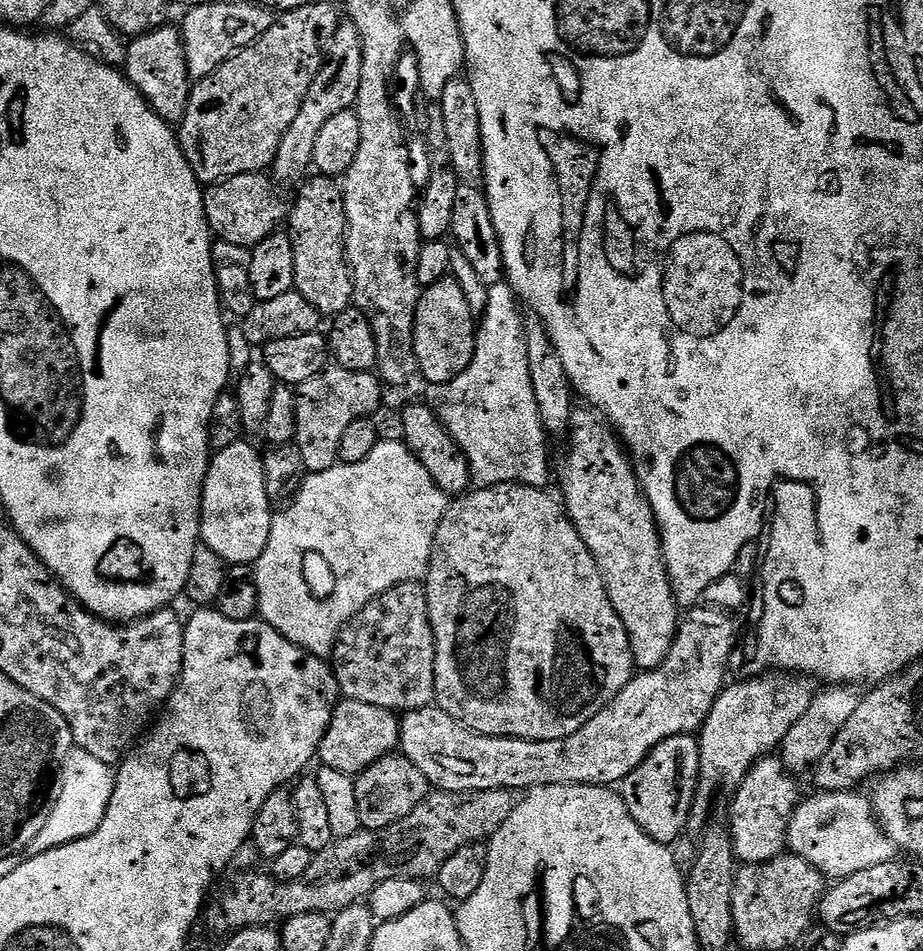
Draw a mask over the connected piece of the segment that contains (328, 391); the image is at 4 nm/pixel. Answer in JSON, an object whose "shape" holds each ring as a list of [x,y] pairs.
{"shape":[[[329,366],[323,372],[314,374],[314,378],[306,378],[295,389],[296,394],[296,439],[294,443],[298,450],[302,450],[302,459],[305,460],[309,473],[330,470],[339,461],[340,447],[345,431],[350,427],[350,422],[371,417],[372,411],[380,407],[382,381],[379,375],[372,372],[351,372],[345,368]]]}

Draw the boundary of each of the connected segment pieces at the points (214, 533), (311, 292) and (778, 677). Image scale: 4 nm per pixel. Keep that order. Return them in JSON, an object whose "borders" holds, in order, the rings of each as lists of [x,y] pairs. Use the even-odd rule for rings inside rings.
{"borders":[[[[241,442],[211,457],[200,507],[200,538],[228,566],[255,565],[270,542],[274,505],[266,494],[264,458],[261,449]]],[[[316,174],[303,181],[298,191],[286,216],[286,232],[294,246],[295,291],[317,308],[321,317],[331,318],[354,304],[354,277],[348,267],[346,251],[345,189],[333,177]]],[[[769,670],[762,676],[744,678],[741,684],[729,683],[720,691],[720,696],[714,702],[714,710],[710,710],[698,733],[700,787],[688,819],[689,833],[703,833],[710,820],[708,811],[712,808],[712,795],[719,788],[735,790],[758,761],[779,749],[786,734],[790,734],[790,729],[794,727],[794,722],[798,722],[798,718],[810,710],[810,702],[817,691],[818,684],[813,677],[783,670]]]]}

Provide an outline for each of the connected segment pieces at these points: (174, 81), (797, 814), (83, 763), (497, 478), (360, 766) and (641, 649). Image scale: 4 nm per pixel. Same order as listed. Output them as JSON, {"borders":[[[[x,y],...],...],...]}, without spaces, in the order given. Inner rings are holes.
{"borders":[[[[165,26],[156,28],[152,32],[144,32],[141,36],[135,37],[128,45],[128,53],[126,54],[123,71],[126,73],[128,81],[144,95],[148,105],[150,105],[167,124],[178,126],[184,120],[194,81],[188,69],[188,63],[186,62],[184,33],[179,27],[172,27],[173,26]]],[[[859,791],[822,792],[816,796],[805,795],[797,803],[794,814],[788,823],[787,851],[791,855],[810,862],[829,881],[845,880],[850,874],[858,874],[858,870],[870,870],[870,866],[882,866],[882,862],[890,862],[894,858],[892,840],[876,821],[876,812],[872,809],[872,801],[867,795],[859,796]]],[[[74,746],[70,754],[66,754],[66,762],[62,762],[62,790],[58,794],[58,802],[54,802],[54,810],[50,810],[50,818],[46,818],[46,826],[42,826],[38,838],[34,838],[32,845],[26,849],[27,855],[46,854],[46,850],[54,850],[58,846],[94,834],[94,830],[102,826],[102,818],[110,806],[115,785],[113,765]]],[[[506,282],[488,285],[486,310],[478,317],[476,349],[470,366],[445,384],[431,385],[427,403],[444,423],[444,429],[462,446],[462,454],[470,462],[473,485],[489,488],[495,484],[525,484],[531,488],[547,489],[548,443],[550,437],[542,426],[538,402],[534,399],[534,385],[530,382],[530,362],[526,358],[526,323],[521,310],[512,309],[516,292]]],[[[341,699],[332,711],[330,726],[320,743],[319,763],[330,770],[338,770],[355,778],[374,766],[374,762],[393,755],[400,748],[400,723],[401,717],[397,713],[382,706]]],[[[588,406],[583,407],[577,407],[573,411],[570,435],[566,440],[568,453],[564,456],[564,469],[560,472],[560,488],[564,491],[562,507],[578,530],[582,542],[586,542],[602,574],[606,594],[618,618],[622,618],[622,626],[626,626],[633,665],[640,670],[660,668],[674,646],[676,630],[682,619],[682,612],[668,577],[664,549],[660,546],[660,527],[656,524],[656,515],[644,496],[640,477],[636,475],[633,461],[620,437],[614,434],[612,425],[599,412]]]]}

